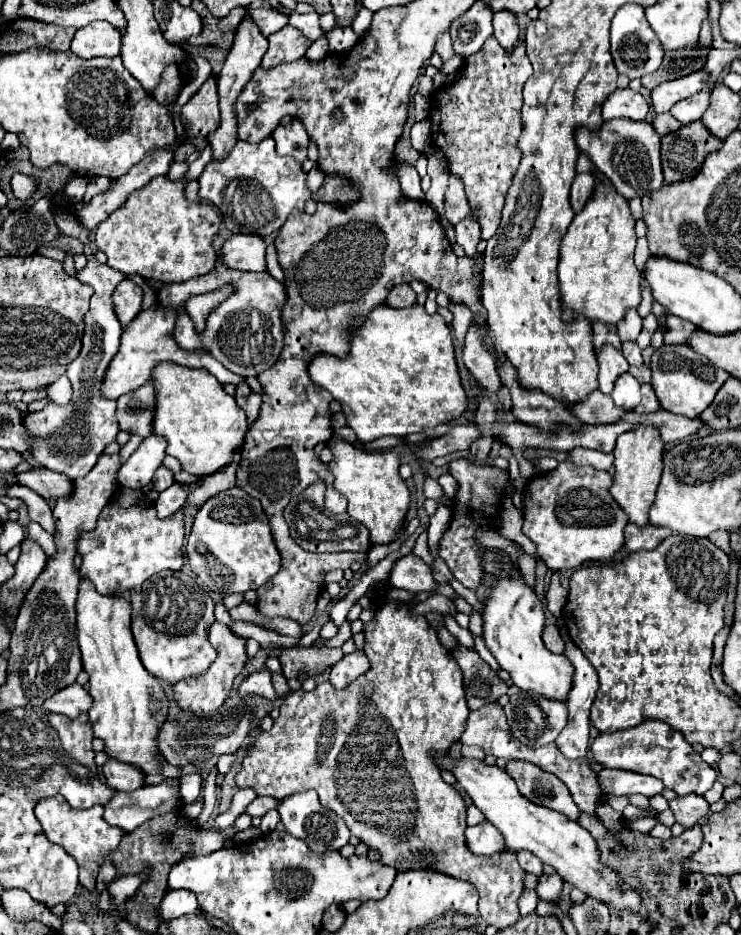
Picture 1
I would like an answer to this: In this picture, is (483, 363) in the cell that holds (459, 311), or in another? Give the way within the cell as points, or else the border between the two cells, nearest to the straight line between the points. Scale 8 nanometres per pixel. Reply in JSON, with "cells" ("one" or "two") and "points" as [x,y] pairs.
{"cells":"two","points":[[463,347],[465,344],[466,334],[468,334],[471,323],[473,321]]}

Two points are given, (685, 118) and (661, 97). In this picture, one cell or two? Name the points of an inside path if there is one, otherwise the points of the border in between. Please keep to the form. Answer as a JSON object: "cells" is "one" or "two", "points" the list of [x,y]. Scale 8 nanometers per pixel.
{"cells":"two","points":[[669,112],[676,102],[690,98],[690,96],[694,96],[695,93],[701,92],[708,86]]}

